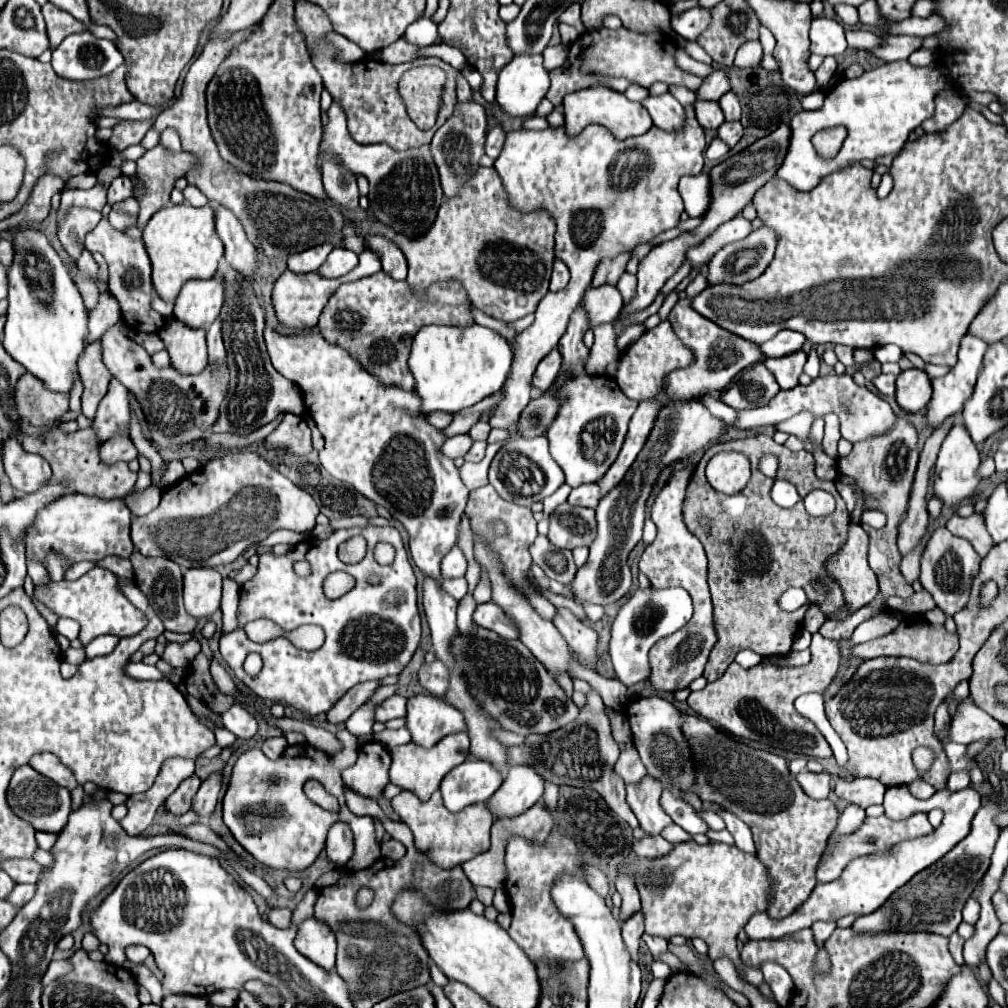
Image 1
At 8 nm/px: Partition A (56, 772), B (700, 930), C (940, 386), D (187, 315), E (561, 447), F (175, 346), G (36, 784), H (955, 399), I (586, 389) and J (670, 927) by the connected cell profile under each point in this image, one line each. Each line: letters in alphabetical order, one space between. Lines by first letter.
A
B J
C H
D
E I
F
G

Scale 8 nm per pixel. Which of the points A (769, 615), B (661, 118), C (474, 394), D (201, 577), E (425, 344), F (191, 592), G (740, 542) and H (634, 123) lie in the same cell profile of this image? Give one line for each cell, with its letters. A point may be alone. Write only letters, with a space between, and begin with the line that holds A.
A G
B
C E
D F
H

